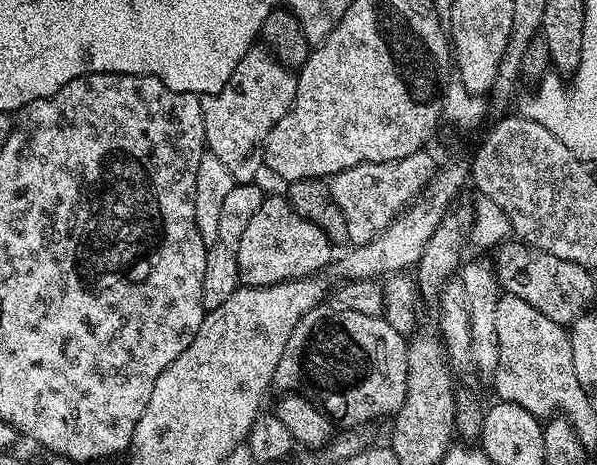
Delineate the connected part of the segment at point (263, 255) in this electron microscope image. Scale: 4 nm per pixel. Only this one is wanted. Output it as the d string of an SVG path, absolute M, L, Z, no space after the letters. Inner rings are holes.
M262 197L255 216L251 216L239 240L237 263L240 285L274 286L280 282L290 282L293 278L316 275L325 265L325 269L330 265L333 250L334 243L315 224L311 224L311 220L303 220L303 216L291 208L288 197Z

